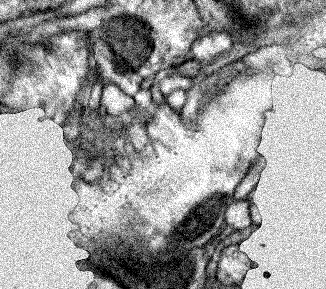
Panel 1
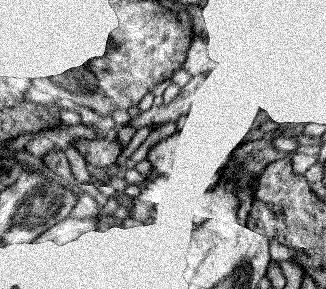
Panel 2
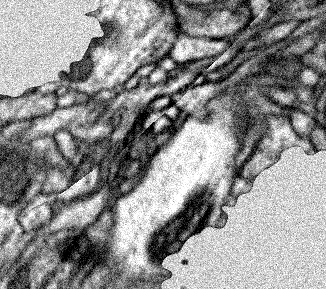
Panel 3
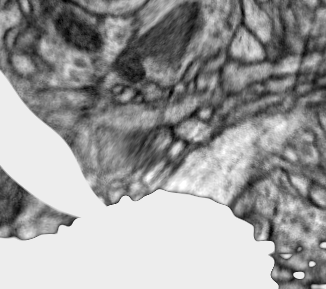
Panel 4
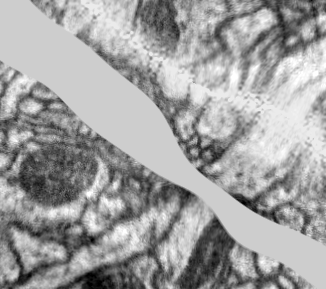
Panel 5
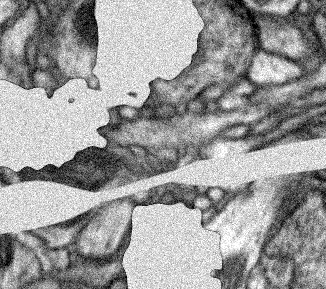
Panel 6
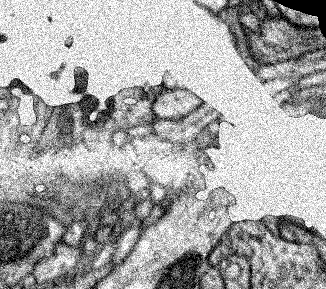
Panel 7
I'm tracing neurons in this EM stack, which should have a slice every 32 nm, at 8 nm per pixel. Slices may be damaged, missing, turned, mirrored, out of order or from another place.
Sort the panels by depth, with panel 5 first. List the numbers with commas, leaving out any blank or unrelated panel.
5, 1, 7, 4, 6, 3, 2

